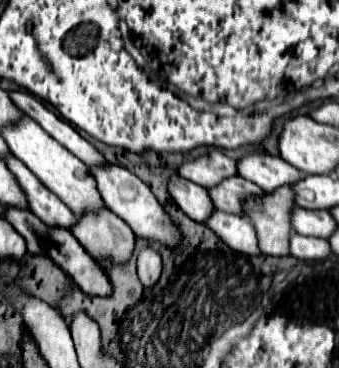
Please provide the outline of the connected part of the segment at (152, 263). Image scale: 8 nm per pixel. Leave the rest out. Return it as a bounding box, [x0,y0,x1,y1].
[137,249,161,287]

